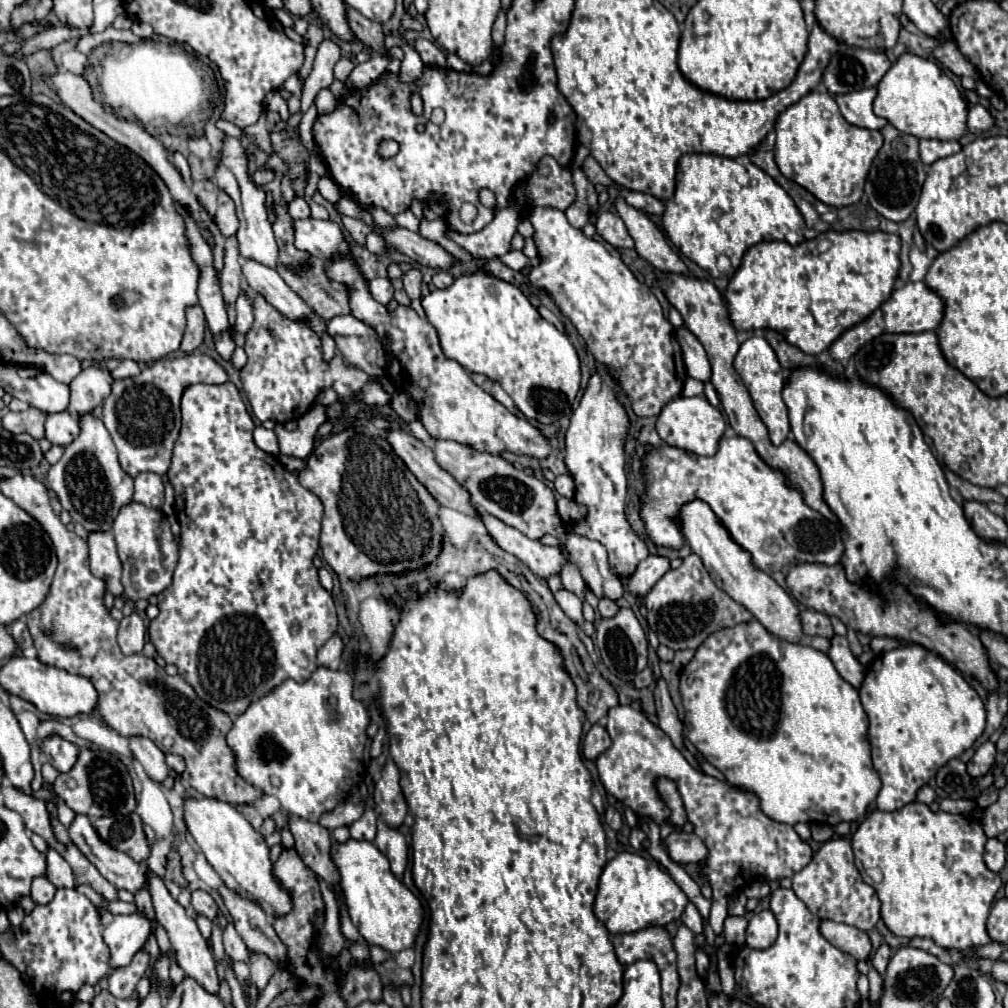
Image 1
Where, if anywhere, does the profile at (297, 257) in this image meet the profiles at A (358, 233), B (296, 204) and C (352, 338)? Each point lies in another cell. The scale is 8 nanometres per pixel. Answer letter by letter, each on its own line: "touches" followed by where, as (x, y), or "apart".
A: apart
B: touches (288, 212)
C: touches (338, 315)

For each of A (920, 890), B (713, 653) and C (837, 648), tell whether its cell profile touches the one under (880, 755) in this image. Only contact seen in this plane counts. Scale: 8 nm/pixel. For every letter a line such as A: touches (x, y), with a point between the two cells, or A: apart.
A: touches (895, 809)
B: touches (870, 745)
C: touches (863, 679)

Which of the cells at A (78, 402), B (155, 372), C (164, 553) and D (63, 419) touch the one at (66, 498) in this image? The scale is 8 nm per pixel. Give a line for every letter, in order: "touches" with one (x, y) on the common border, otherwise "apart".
A: touches (84, 412)
B: touches (116, 449)
C: touches (118, 513)
D: touches (78, 432)

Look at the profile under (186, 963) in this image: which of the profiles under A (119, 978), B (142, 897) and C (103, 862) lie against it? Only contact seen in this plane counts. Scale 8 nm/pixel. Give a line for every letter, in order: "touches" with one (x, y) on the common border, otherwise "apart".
A: apart
B: touches (151, 901)
C: touches (145, 877)

